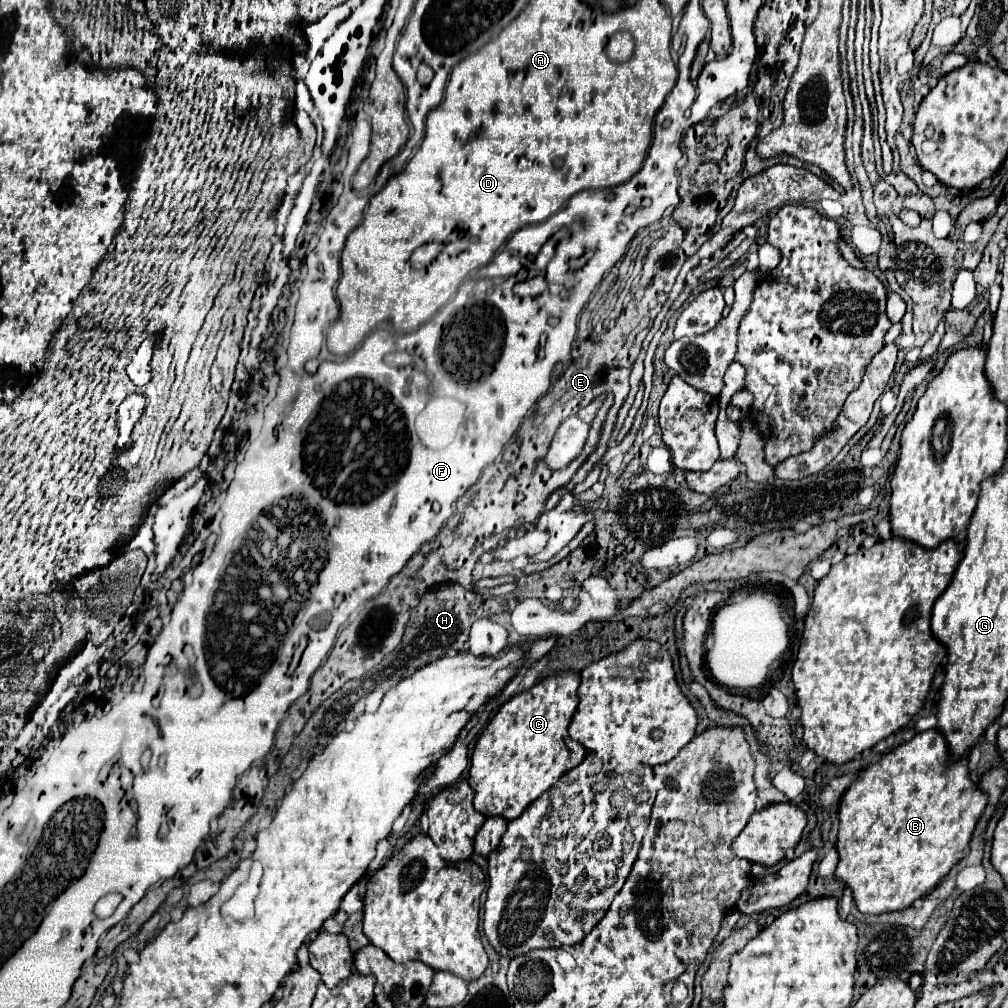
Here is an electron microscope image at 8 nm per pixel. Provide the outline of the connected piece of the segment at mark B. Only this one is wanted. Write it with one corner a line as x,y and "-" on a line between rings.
930,729
914,735
878,763
866,767
850,783
838,807
838,867
834,877
852,889
854,903
860,913
880,915
902,911
916,899
924,897
948,871
968,853
968,843
978,817
984,811
986,793
970,781
968,761
950,759
946,739
940,731

